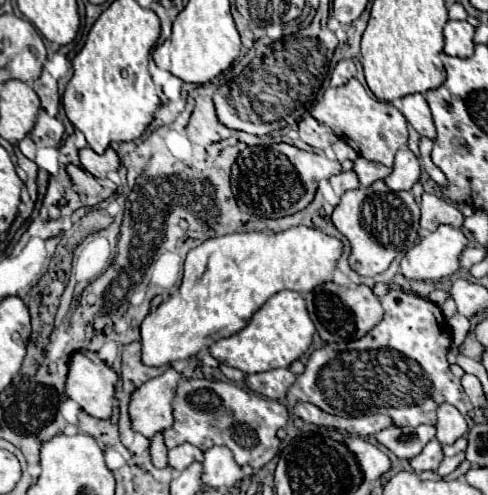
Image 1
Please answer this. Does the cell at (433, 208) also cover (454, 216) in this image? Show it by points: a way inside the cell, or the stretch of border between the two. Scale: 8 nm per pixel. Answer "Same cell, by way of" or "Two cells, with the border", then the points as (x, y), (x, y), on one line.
Same cell, by way of (443, 209)

